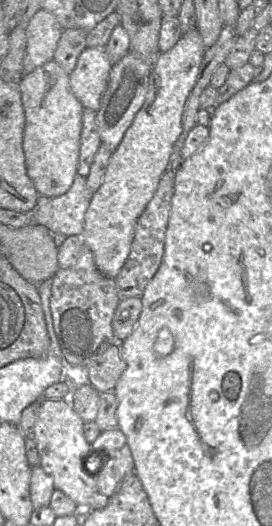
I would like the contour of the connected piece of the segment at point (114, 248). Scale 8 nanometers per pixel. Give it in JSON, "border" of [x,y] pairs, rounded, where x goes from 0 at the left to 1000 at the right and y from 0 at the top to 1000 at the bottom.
{"border":[[[713,51],[676,63],[629,95],[585,103],[563,124],[533,196],[412,291],[379,346],[335,376],[298,452],[338,479],[364,515],[397,529],[423,530],[460,502],[504,418],[618,321],[636,278],[669,251],[676,200],[724,154],[757,93]]]}

